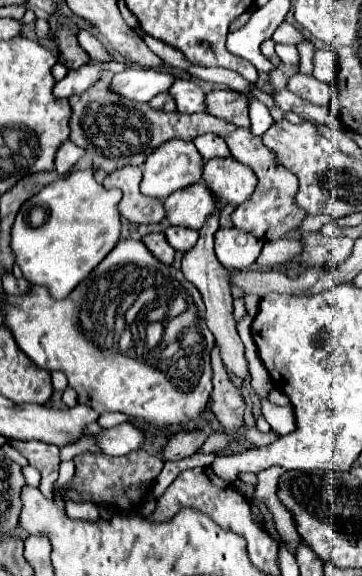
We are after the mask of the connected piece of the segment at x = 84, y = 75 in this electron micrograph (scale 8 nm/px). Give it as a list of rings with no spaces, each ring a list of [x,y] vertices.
[[[90,61],[86,67],[80,67],[76,71],[68,71],[66,77],[54,85],[54,97],[66,97],[68,99],[70,95],[78,95],[78,93],[86,91],[88,87],[92,87],[98,81],[100,69],[110,69],[114,73],[120,73],[126,69],[126,65],[118,63],[118,61],[110,61],[110,63]]]

